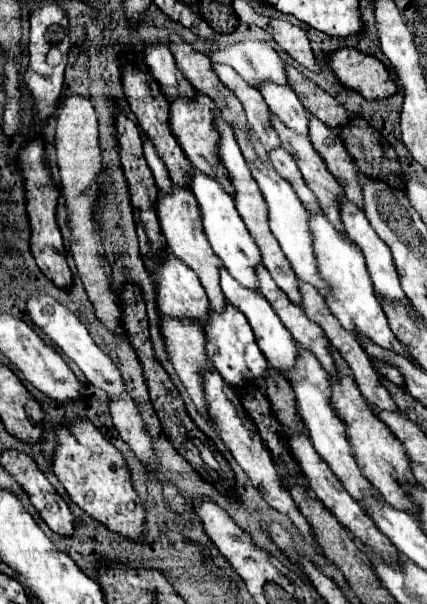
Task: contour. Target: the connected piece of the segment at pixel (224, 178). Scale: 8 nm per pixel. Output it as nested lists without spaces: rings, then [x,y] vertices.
[[[198,93],[196,99],[176,99],[174,103],[170,103],[170,127],[190,163],[198,167],[198,171],[206,171],[206,175],[210,175],[212,179],[226,183],[226,193],[234,197],[226,169],[222,167],[222,163],[218,163],[218,155],[214,155],[214,151],[218,151],[218,131],[214,131],[214,101],[202,93]]]

